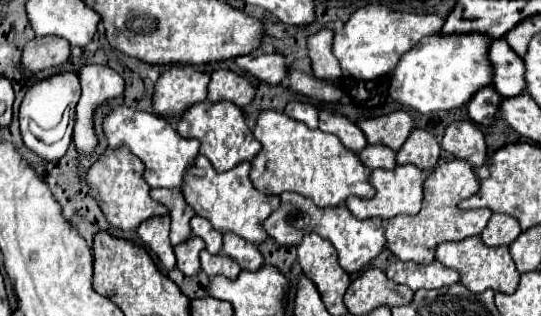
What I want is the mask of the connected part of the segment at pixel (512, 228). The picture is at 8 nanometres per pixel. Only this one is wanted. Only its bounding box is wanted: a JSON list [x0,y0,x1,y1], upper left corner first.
[480,213,522,247]

